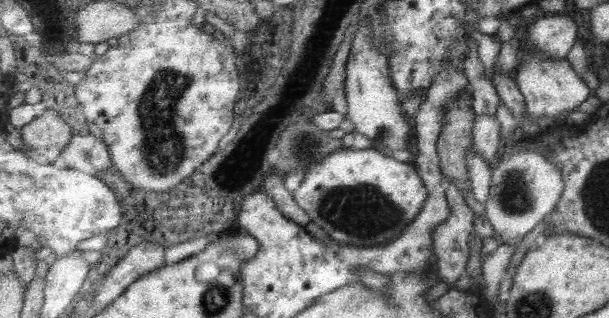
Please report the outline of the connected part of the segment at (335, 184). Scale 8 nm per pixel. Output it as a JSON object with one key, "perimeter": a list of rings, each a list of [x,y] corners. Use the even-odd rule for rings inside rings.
{"perimeter":[[[344,147],[326,156],[321,163],[312,165],[294,192],[294,196],[297,203],[307,211],[313,223],[321,227],[333,241],[363,249],[363,247],[383,247],[393,243],[393,239],[399,239],[418,218],[429,199],[430,191],[424,179],[419,177],[415,165],[411,167],[407,162],[381,155],[379,150],[373,148],[354,150]]]}

